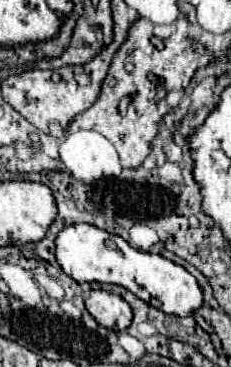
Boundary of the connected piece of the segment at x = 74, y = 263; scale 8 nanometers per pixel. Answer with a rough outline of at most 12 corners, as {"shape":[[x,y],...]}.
{"shape":[[90,224],[56,236],[80,284],[118,284],[166,314],[202,306],[186,268]]}

